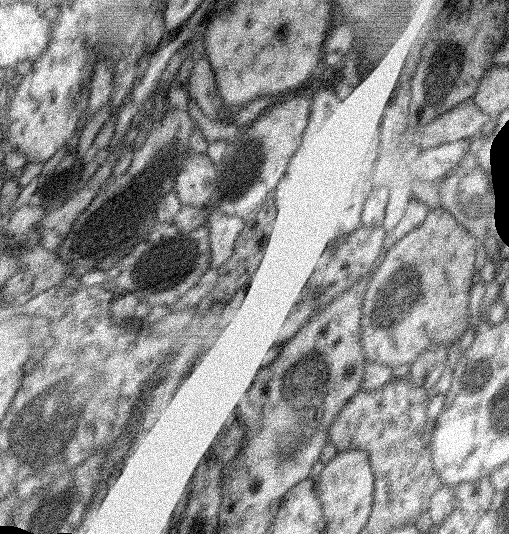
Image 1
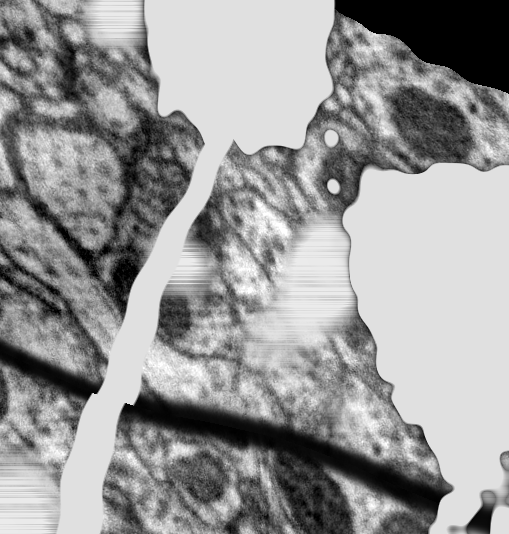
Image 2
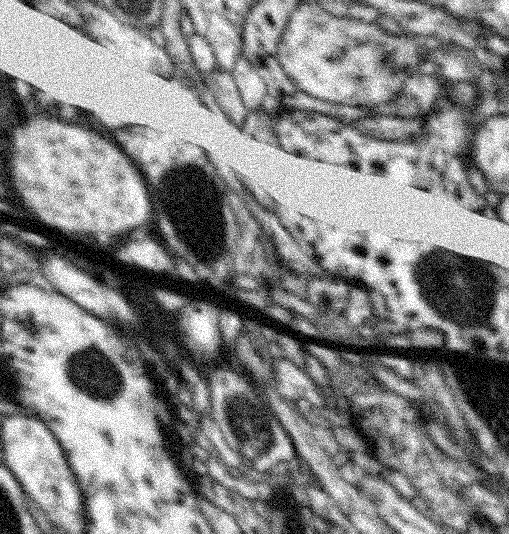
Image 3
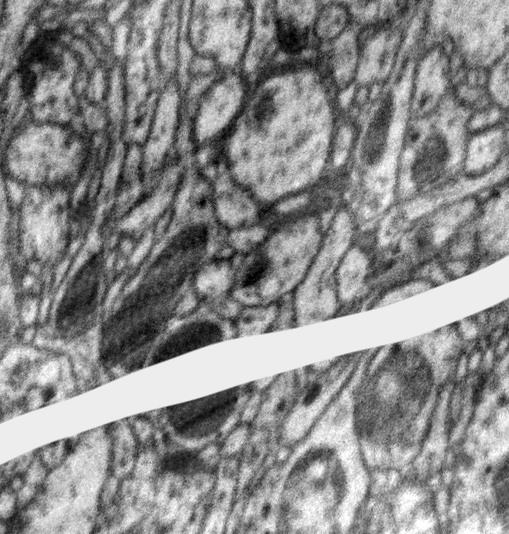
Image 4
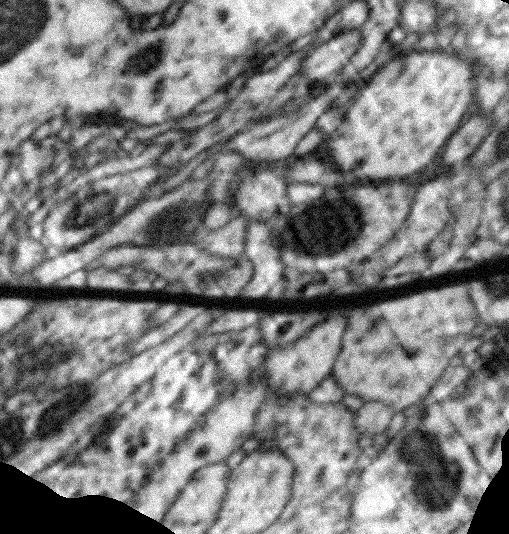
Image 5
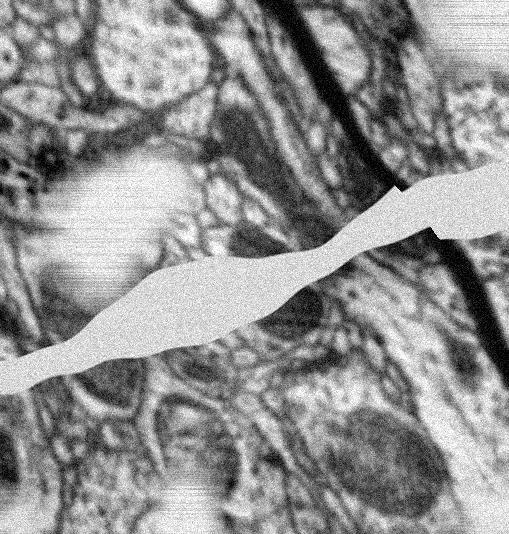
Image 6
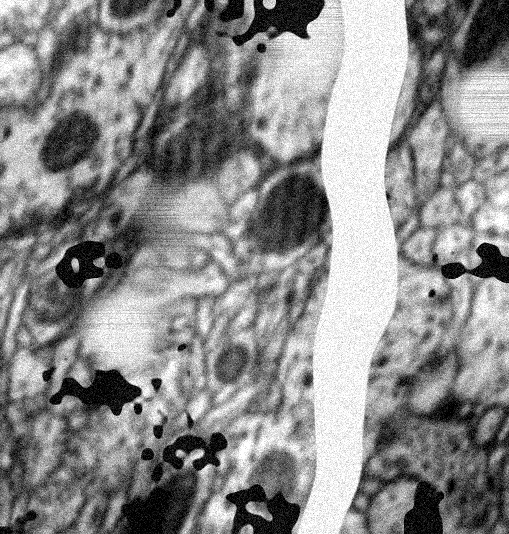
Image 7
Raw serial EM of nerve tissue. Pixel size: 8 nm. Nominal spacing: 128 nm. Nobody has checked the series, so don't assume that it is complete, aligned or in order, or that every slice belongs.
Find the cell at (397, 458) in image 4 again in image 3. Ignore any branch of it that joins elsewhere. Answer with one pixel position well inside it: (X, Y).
(349, 63)

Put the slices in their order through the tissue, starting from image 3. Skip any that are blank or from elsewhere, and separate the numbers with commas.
3, 7, 5, 1, 4, 6, 2

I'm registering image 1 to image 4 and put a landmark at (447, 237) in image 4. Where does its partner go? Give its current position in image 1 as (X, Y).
(460, 173)

